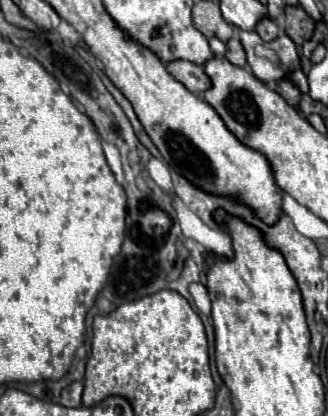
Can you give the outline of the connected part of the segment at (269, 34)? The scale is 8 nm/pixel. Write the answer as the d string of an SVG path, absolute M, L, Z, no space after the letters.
M266 19L266 21L260 21L258 27L256 27L256 33L264 39L264 41L274 41L278 37L278 27L274 21Z

